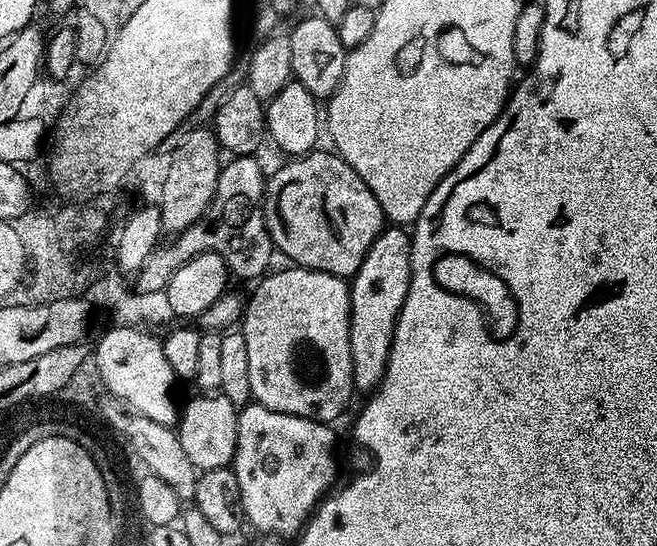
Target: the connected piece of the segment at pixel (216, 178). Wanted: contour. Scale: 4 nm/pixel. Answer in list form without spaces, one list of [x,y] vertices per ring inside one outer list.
[[[205,126],[190,130],[170,155],[170,174],[167,175],[166,186],[163,187],[158,207],[162,218],[161,229],[165,233],[179,234],[186,231],[191,224],[203,219],[211,206],[216,188],[220,185],[222,149],[216,141],[215,131]]]

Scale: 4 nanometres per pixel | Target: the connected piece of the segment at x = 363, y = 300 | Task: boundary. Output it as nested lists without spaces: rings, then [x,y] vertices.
[[[385,227],[365,254],[361,268],[350,280],[352,315],[349,318],[349,344],[353,382],[360,392],[371,393],[384,379],[388,355],[392,352],[392,335],[396,333],[396,319],[406,302],[411,281],[412,237],[403,227]]]

